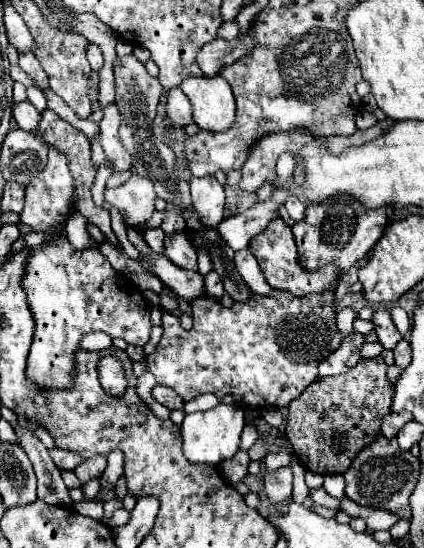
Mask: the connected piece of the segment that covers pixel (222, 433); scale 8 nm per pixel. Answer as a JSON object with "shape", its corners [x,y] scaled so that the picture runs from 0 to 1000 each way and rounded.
{"shape":[[[517,734],[507,745],[493,745],[483,752],[441,755],[427,774],[436,836],[460,847],[502,847],[502,850],[550,836],[564,821],[564,796],[573,777],[578,777],[578,752],[559,737]]]}

